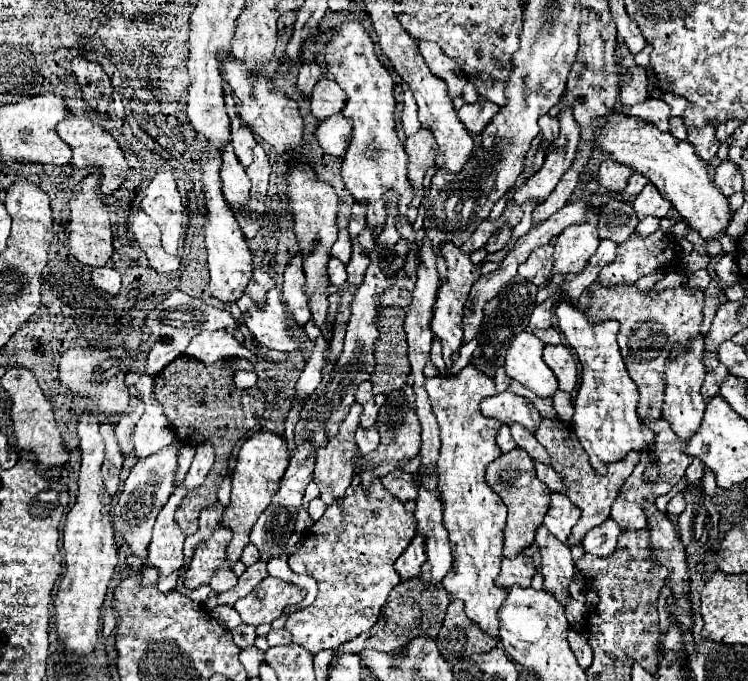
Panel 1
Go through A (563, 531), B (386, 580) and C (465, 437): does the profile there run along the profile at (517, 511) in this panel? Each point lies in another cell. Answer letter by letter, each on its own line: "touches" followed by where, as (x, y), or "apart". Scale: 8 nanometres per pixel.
A: touches (547, 509)
B: apart
C: touches (500, 499)

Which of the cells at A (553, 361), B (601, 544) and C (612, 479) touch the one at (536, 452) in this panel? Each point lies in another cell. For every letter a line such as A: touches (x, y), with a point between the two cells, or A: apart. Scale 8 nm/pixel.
A: apart
B: apart
C: touches (544, 448)

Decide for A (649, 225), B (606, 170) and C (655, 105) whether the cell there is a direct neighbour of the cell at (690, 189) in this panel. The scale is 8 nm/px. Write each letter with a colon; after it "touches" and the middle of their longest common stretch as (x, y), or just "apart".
A: apart
B: touches (620, 163)
C: touches (649, 122)

